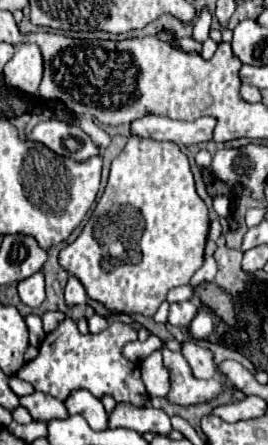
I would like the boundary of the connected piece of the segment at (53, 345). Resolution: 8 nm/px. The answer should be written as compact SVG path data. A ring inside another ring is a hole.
M65 318L53 332L43 338L39 356L33 362L25 364L17 376L33 384L35 390L51 394L61 402L65 402L67 396L75 390L87 390L95 398L113 396L119 404L145 406L149 402L149 394L143 386L139 364L127 360L121 354L121 348L131 340L137 340L137 330L131 324L117 320L111 322L105 332L81 334L77 330L77 324L71 318Z

